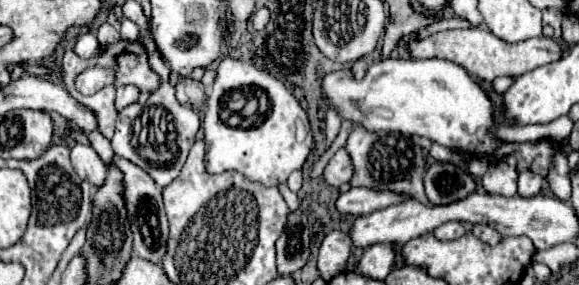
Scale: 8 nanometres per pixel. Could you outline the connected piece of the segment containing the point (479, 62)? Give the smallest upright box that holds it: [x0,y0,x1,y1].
[408,28,562,82]

